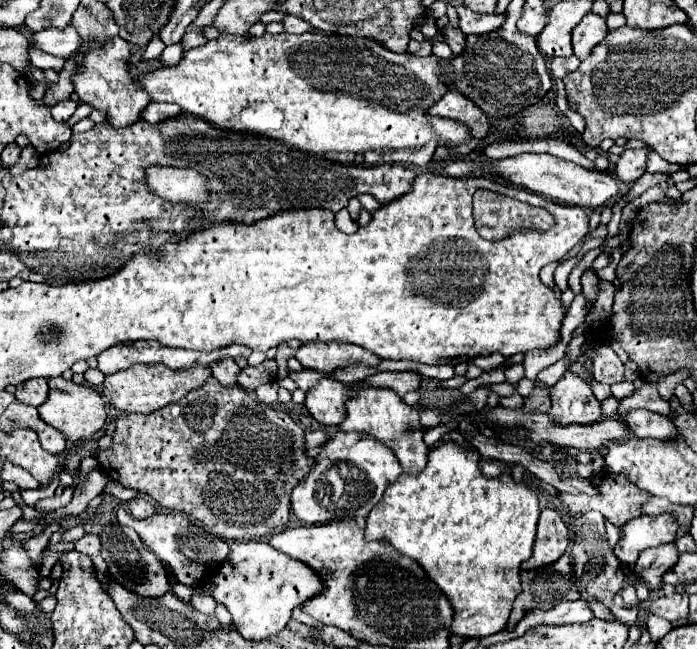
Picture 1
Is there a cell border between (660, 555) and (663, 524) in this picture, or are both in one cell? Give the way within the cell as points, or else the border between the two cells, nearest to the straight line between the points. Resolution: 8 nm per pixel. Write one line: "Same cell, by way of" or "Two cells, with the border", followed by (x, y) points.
Two cells, with the border (630, 567), (634, 565), (634, 563), (638, 560), (638, 557), (647, 548), (654, 548), (655, 546), (660, 546), (661, 544), (674, 543)

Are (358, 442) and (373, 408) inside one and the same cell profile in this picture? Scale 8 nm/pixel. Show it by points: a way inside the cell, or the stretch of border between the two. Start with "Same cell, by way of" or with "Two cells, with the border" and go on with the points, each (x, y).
Two cells, with the border (339, 428), (347, 432), (364, 432), (386, 444), (395, 453), (403, 473)

